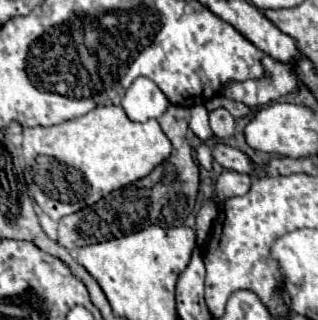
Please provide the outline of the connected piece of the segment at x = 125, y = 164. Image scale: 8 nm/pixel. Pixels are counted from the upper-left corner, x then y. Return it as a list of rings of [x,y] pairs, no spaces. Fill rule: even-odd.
[[[97,106],[65,124],[23,130],[27,188],[39,208],[53,220],[91,206],[101,196],[147,176],[169,154],[171,142],[159,122],[133,122],[121,106]],[[69,166],[79,172],[69,172]]]

